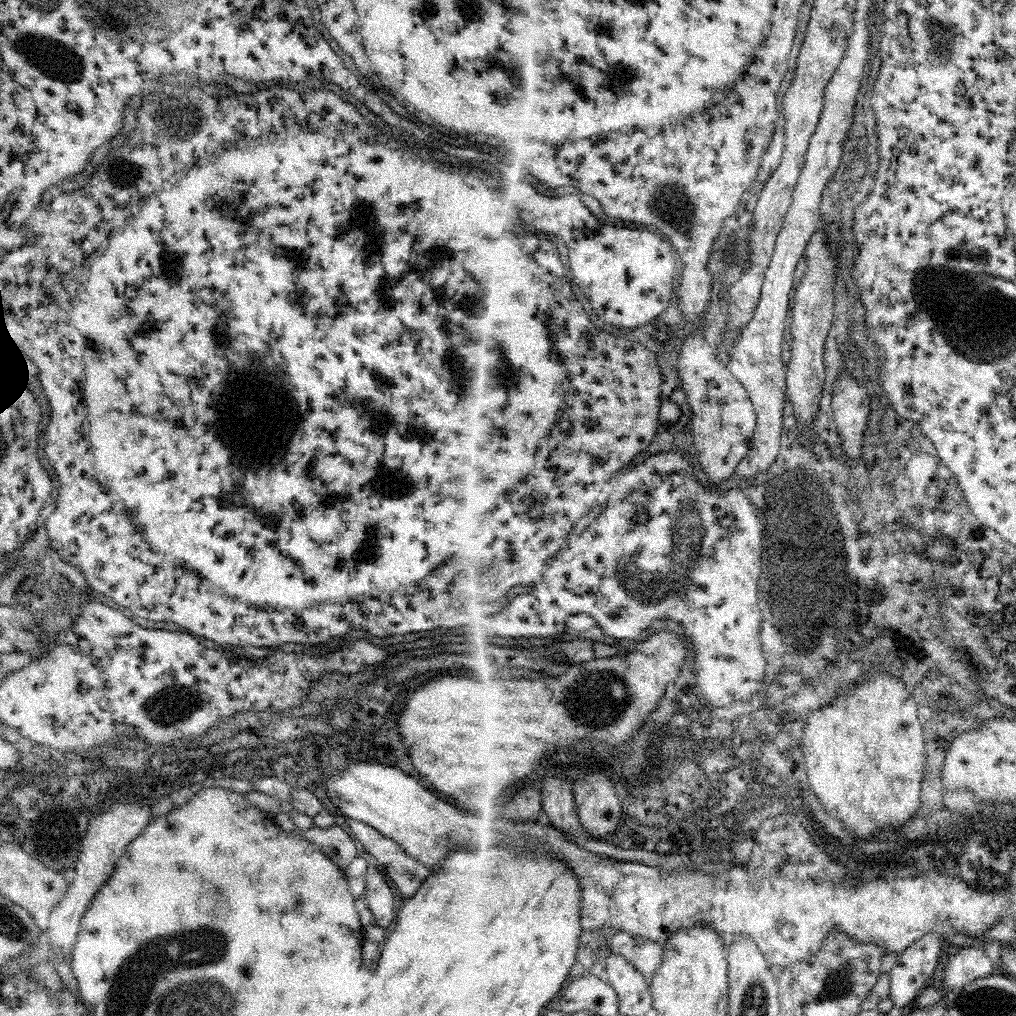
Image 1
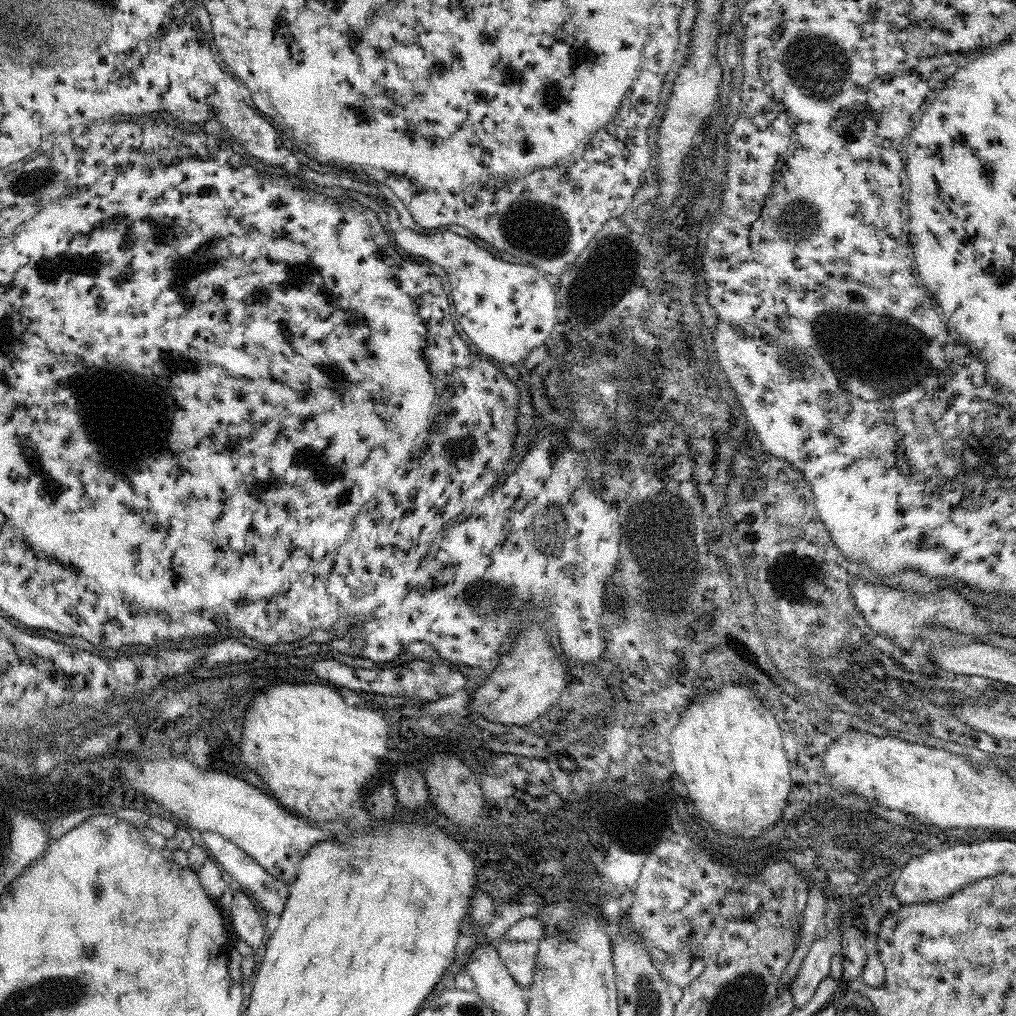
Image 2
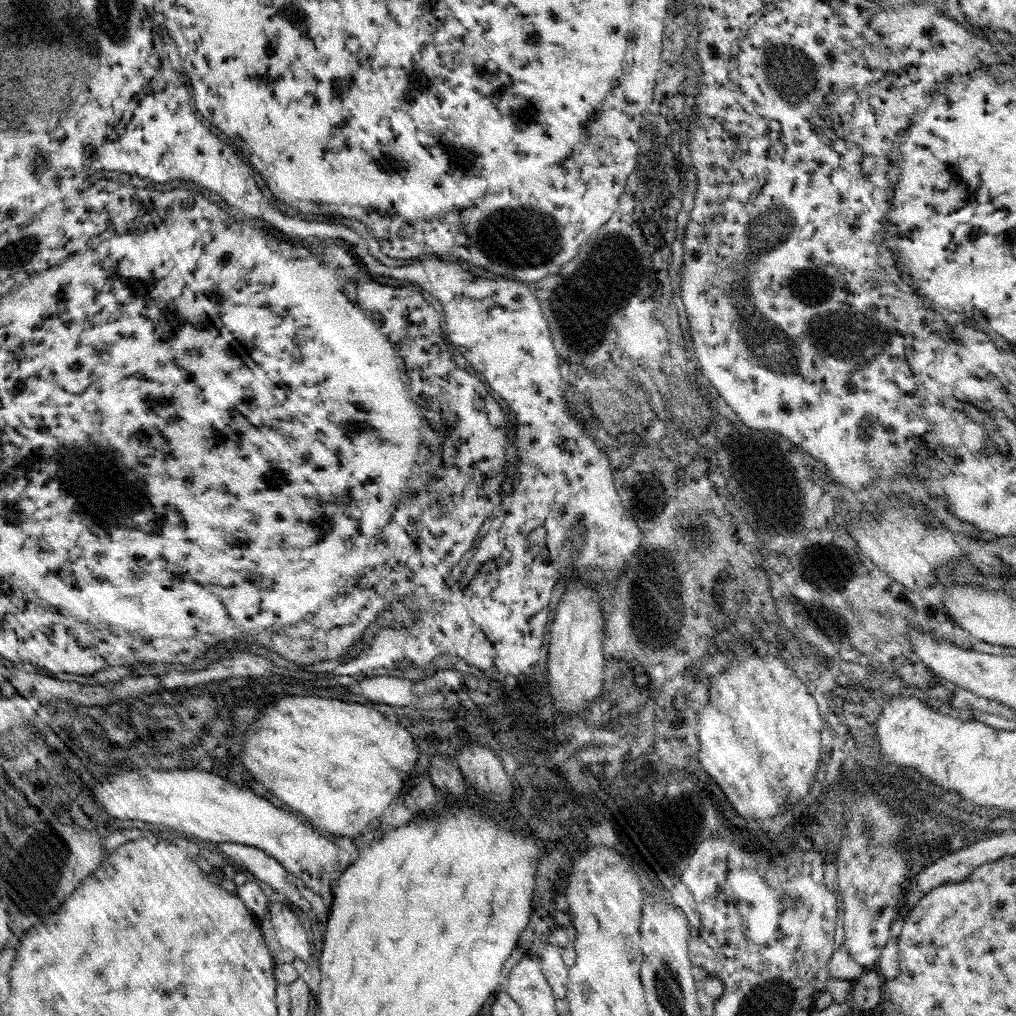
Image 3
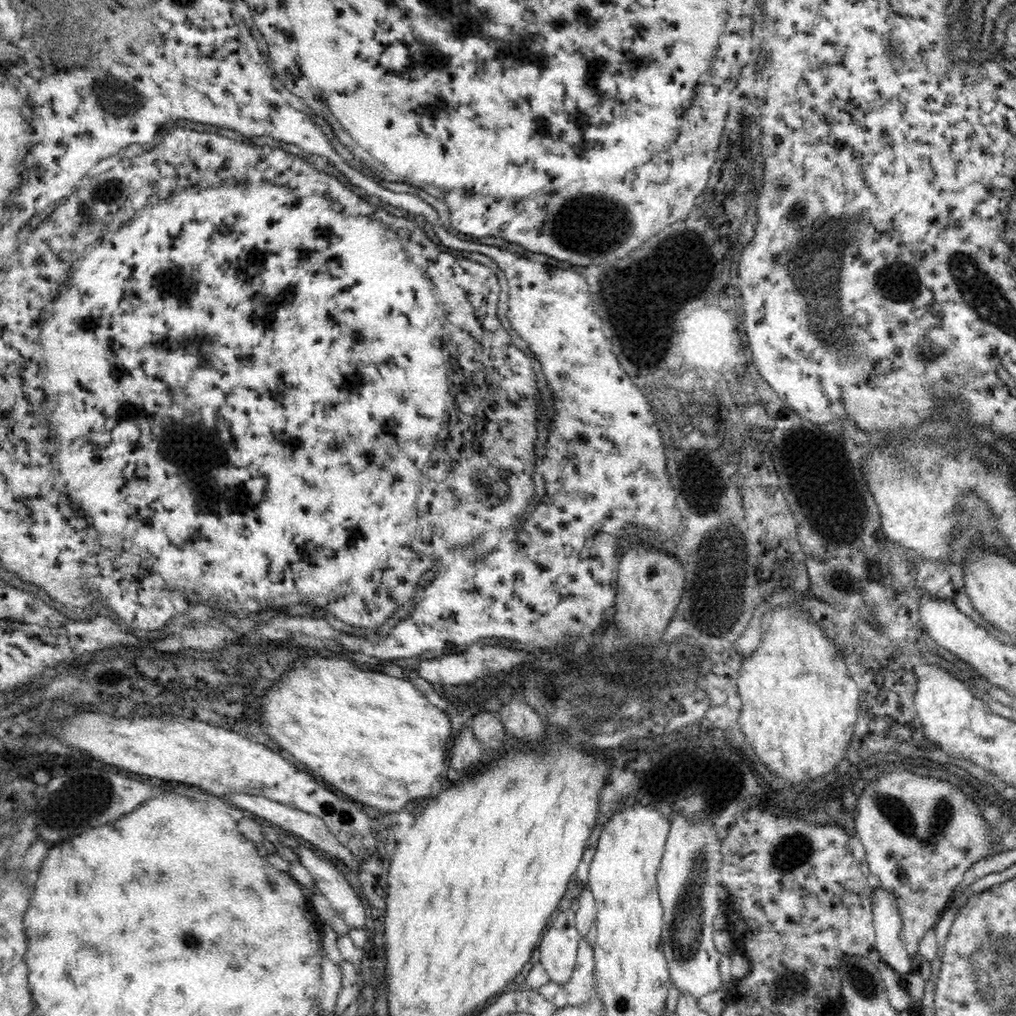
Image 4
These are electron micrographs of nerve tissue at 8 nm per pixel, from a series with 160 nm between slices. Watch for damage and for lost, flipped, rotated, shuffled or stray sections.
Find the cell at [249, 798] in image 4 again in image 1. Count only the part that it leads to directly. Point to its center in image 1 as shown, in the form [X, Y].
[408, 875]

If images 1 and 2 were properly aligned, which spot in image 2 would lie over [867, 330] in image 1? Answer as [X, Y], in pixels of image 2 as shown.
[750, 359]

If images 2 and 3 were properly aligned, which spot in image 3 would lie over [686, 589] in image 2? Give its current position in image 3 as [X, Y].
[722, 590]

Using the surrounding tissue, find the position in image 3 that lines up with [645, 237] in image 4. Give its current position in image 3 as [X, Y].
[567, 241]

